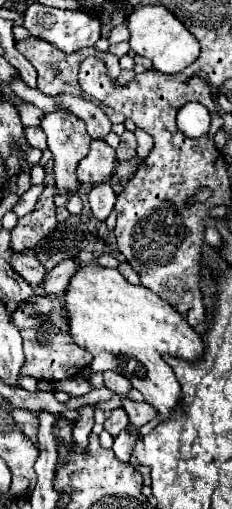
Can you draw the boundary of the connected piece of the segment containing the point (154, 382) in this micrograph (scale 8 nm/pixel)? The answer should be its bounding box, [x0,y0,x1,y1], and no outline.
[64,267,206,421]

